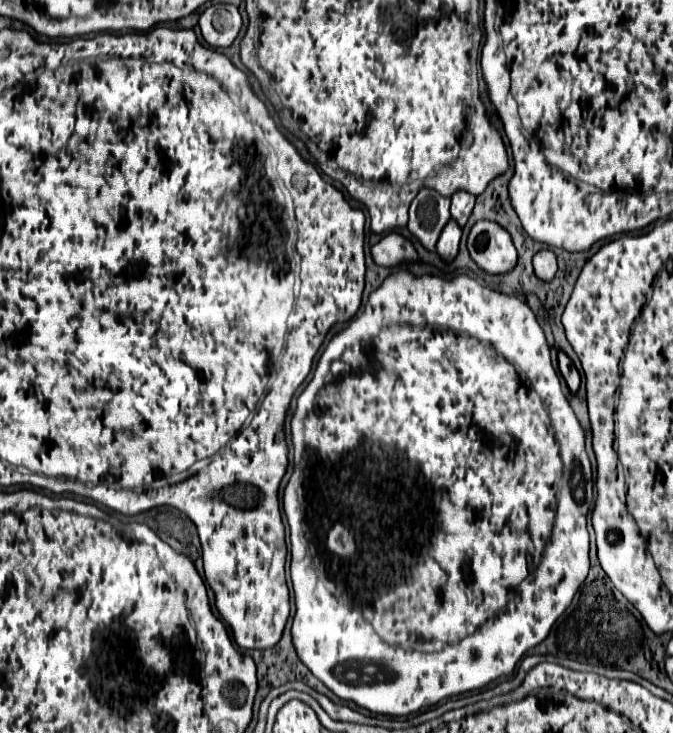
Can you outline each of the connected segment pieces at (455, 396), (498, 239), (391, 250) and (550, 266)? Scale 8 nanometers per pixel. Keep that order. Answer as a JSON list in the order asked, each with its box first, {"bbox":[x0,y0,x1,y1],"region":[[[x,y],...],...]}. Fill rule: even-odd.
[{"bbox":[284,271,594,715],"region":[[[396,271],[392,275],[388,275],[384,279],[384,283],[374,289],[370,293],[370,299],[364,307],[364,311],[360,315],[356,315],[346,329],[338,331],[332,341],[328,343],[328,347],[324,349],[318,367],[314,371],[314,379],[308,383],[308,387],[304,389],[304,393],[300,395],[300,407],[308,409],[304,421],[302,421],[302,437],[304,441],[296,441],[296,411],[294,411],[294,423],[292,423],[292,439],[294,439],[294,471],[292,477],[284,489],[284,513],[288,517],[290,523],[290,543],[292,543],[292,565],[290,565],[290,573],[292,573],[292,587],[294,587],[294,601],[296,601],[296,615],[294,615],[294,623],[292,623],[292,643],[296,647],[296,653],[300,657],[300,661],[312,671],[314,677],[318,677],[334,695],[338,695],[344,701],[352,701],[362,709],[368,709],[370,713],[378,713],[378,715],[410,715],[420,711],[422,707],[432,707],[436,703],[440,703],[442,699],[466,693],[466,691],[474,691],[474,689],[482,689],[486,685],[490,685],[492,681],[498,681],[502,677],[512,677],[514,669],[518,665],[518,661],[524,657],[524,653],[532,647],[536,647],[538,643],[542,643],[552,625],[556,623],[556,619],[568,609],[568,605],[572,603],[574,595],[578,593],[580,585],[584,583],[586,575],[588,575],[588,529],[586,529],[586,517],[588,513],[594,509],[594,481],[592,481],[592,465],[588,459],[588,453],[584,449],[584,429],[580,427],[580,421],[576,419],[570,403],[564,393],[562,393],[562,385],[560,379],[550,363],[550,349],[544,337],[544,331],[536,319],[536,315],[532,313],[532,309],[516,295],[508,295],[490,287],[480,285],[472,277],[468,275],[458,275],[454,279],[442,279],[430,273],[424,275],[412,275],[410,271]],[[496,345],[502,345],[502,353],[496,349]]]},{"bbox":[468,221,516,273],"region":[[[476,221],[468,235],[468,251],[486,273],[506,273],[516,265],[516,247],[510,233],[496,221]]]},{"bbox":[372,233,416,265],"region":[[[388,233],[372,245],[372,259],[378,265],[398,265],[402,261],[414,261],[416,257],[414,245],[400,233]]]},{"bbox":[534,249,558,281],"region":[[[542,249],[534,255],[534,271],[536,271],[536,277],[542,279],[542,281],[552,281],[556,271],[558,271],[558,265],[556,265],[556,255],[550,251],[550,249]]]}]

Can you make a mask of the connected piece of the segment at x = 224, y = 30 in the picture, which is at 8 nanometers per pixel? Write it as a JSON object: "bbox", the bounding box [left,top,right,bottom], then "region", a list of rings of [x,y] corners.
{"bbox":[200,3,242,47],"region":[[[226,3],[210,5],[200,15],[200,29],[202,37],[212,47],[230,47],[242,29],[242,17],[238,7]]]}

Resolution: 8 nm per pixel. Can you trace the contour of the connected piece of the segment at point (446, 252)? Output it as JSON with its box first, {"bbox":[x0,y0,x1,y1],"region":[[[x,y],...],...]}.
{"bbox":[436,219,462,261],"region":[[[450,219],[450,221],[446,223],[446,227],[444,227],[444,231],[442,231],[438,243],[436,243],[436,251],[438,251],[438,255],[440,255],[444,261],[452,261],[452,259],[456,257],[456,253],[458,253],[458,243],[460,243],[460,235],[462,235],[460,225],[458,225],[454,219]]]}

